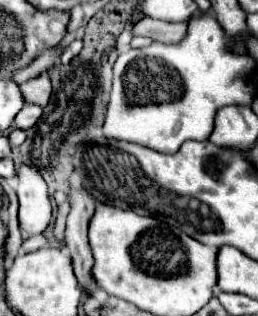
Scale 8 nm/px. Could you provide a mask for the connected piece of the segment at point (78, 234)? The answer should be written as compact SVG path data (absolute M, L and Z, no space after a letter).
M73 185L69 195L71 195L71 213L67 217L65 243L73 257L75 277L79 281L83 293L91 295L95 291L97 283L91 277L93 257L91 257L89 239L87 239L87 227L95 213L95 199L87 191L83 191L79 185Z

